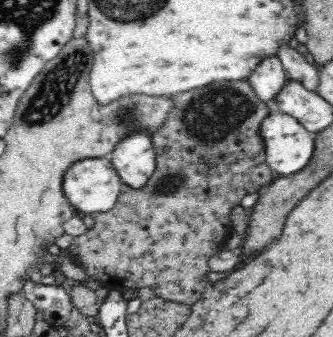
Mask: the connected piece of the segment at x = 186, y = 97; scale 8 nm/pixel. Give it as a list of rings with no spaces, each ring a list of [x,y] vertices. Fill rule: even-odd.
[[[247,78],[240,82],[216,82],[204,90],[188,90],[174,96],[174,102],[176,106],[170,110],[164,126],[151,135],[156,166],[146,186],[142,190],[134,190],[123,185],[118,202],[108,212],[91,213],[93,228],[74,237],[64,253],[69,254],[89,277],[100,280],[109,290],[150,287],[164,300],[191,306],[210,283],[206,279],[210,272],[210,258],[224,250],[225,241],[232,233],[230,211],[240,205],[246,194],[258,192],[277,177],[266,163],[265,142],[260,134],[261,122],[274,107],[264,104],[253,93]],[[122,246],[124,254],[128,254],[126,258],[130,260],[120,258]]]

